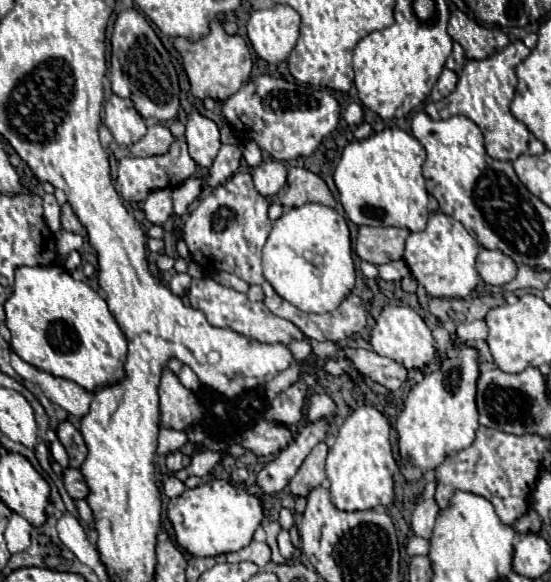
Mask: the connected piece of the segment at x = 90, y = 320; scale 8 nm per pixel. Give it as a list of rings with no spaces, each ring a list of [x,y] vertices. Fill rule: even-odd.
[[[22,266],[16,270],[14,292],[6,300],[6,326],[12,334],[12,350],[28,364],[76,382],[86,392],[96,392],[100,388],[118,384],[124,380],[124,360],[126,360],[126,338],[118,328],[114,316],[108,310],[106,300],[94,292],[86,282],[74,280],[62,266]]]

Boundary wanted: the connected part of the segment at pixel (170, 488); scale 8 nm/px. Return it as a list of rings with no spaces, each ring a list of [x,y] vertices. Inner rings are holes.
[[[170,476],[168,480],[164,480],[164,494],[168,496],[168,498],[174,498],[176,494],[180,496],[182,492],[186,490],[186,486],[184,486],[184,482],[180,482],[180,480],[176,480],[174,476]]]

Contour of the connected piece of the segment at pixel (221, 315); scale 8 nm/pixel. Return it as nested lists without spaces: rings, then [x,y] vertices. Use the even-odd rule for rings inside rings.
[[[194,278],[192,284],[190,284],[190,290],[188,290],[188,300],[190,300],[190,306],[196,308],[196,310],[202,310],[208,318],[208,322],[212,326],[218,326],[218,328],[232,328],[248,338],[254,338],[258,342],[282,342],[282,344],[288,344],[292,338],[304,338],[302,332],[288,320],[284,318],[278,318],[274,316],[266,306],[264,302],[250,302],[246,298],[246,294],[242,292],[236,292],[234,288],[226,288],[218,282],[214,282],[212,278]]]

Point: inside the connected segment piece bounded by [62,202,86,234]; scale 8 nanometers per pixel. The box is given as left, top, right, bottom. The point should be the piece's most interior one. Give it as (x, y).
(70, 221)

